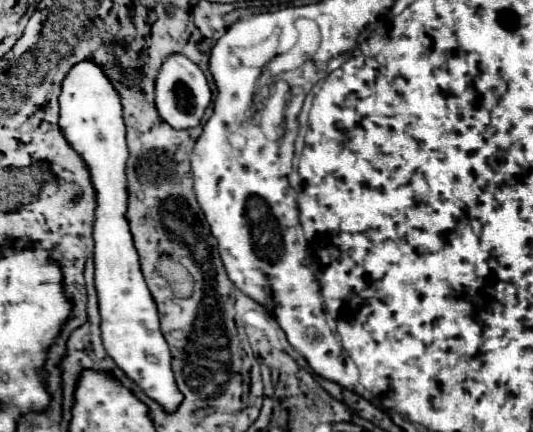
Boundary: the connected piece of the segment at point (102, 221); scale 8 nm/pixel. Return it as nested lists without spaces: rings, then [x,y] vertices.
[[[79,61],[63,79],[61,89],[61,131],[65,139],[79,151],[91,171],[91,181],[97,191],[95,213],[95,285],[101,311],[101,333],[105,351],[113,361],[157,403],[175,411],[179,405],[179,389],[171,371],[171,355],[167,341],[161,335],[155,301],[145,285],[139,269],[139,257],[133,247],[129,225],[125,219],[127,209],[127,143],[125,125],[121,115],[121,99],[103,69],[91,61]]]

